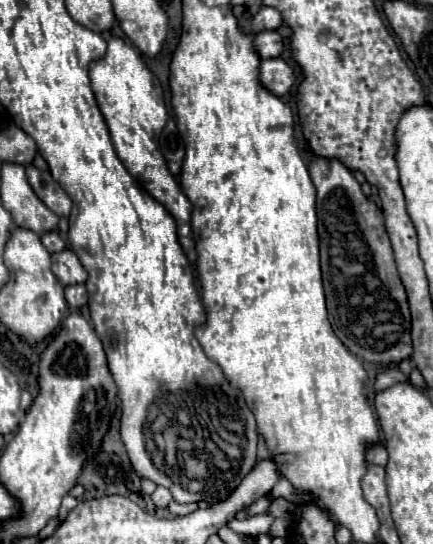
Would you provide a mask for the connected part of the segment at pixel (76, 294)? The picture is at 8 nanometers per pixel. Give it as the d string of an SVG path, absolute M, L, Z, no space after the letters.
M69 285L65 287L65 299L73 311L87 305L87 289L85 285Z

